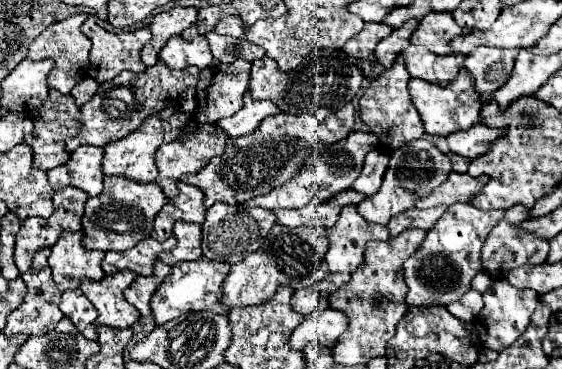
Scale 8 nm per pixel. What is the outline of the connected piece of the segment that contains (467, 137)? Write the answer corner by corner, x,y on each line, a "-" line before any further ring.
477,123
471,129
457,131
457,133
449,135
447,143
449,143
453,153
475,159
475,157
485,155
489,151
489,145
493,141
501,139
503,135
505,135
505,129
489,129
489,127
481,125
481,123

